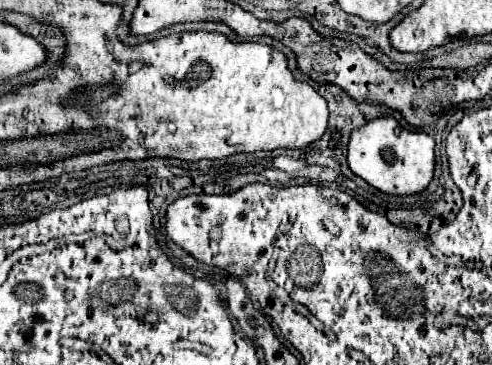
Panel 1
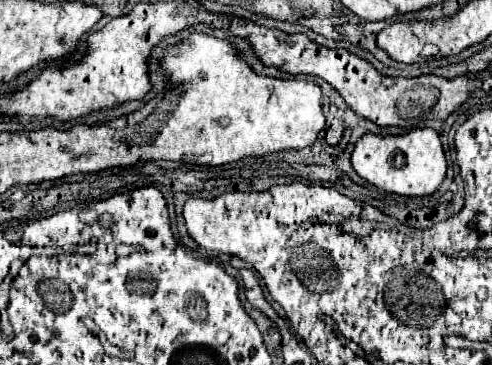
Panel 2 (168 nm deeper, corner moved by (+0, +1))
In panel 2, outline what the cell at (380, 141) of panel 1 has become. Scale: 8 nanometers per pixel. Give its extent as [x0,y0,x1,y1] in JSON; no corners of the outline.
[351,128,447,196]

